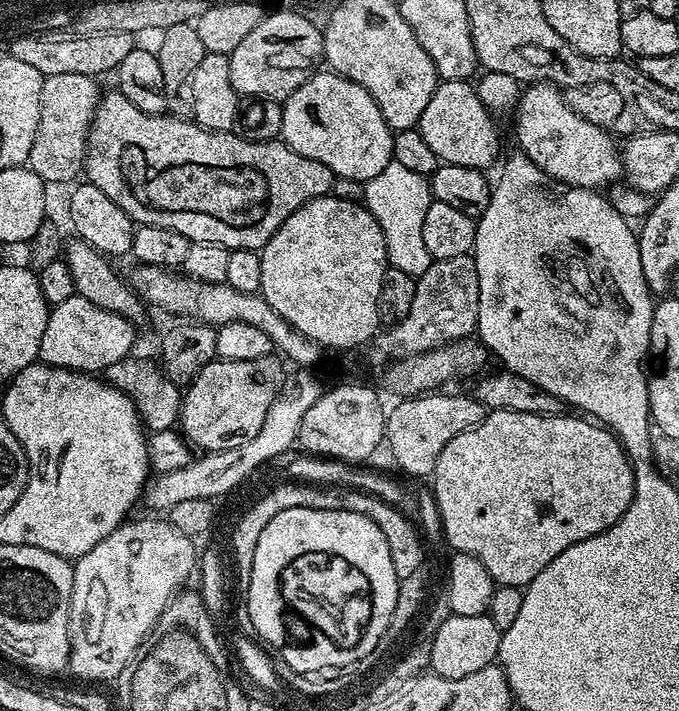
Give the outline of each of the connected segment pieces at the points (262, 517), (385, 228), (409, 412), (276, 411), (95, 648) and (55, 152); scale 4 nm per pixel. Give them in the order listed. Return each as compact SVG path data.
M285 482L277 488L269 490L265 496L260 496L240 516L240 521L232 528L232 554L231 559L236 559L236 576L240 582L247 581L250 571L250 558L254 554L254 546L258 546L258 537L262 530L266 530L270 518L282 514L282 510L294 510L295 508L313 508L314 510L350 510L363 516L369 516L386 534L386 546L390 546L390 562L394 562L394 574L402 580L409 577L414 570L425 566L424 544L420 541L420 532L417 525L407 519L394 506L369 492L357 490L345 490L343 487L321 486L316 483Z
M392 160L377 177L365 181L362 200L382 228L389 265L413 278L425 273L433 261L426 249L426 242L422 240L423 219L433 201L431 181Z
M440 390L435 394L401 399L387 413L386 429L391 433L396 456L404 464L409 477L431 477L442 450L446 450L446 442L450 442L450 438L458 438L458 434L478 426L484 420L485 406L476 400L475 395L447 396L446 393Z
M300 370L297 373L292 389L290 384L287 391L277 396L266 412L262 430L258 430L252 440L242 442L242 446L234 446L230 450L197 455L189 464L182 466L182 470L159 473L146 488L146 504L148 500L149 506L156 511L153 513L166 514L174 506L178 506L178 502L186 502L186 498L212 500L216 496L224 496L227 492L234 491L259 464L267 465L276 455L289 451L297 443L306 410L310 410L310 406L318 402L322 393L322 386L311 376L311 371Z
M152 518L156 520L135 520L129 519L120 525L106 538L102 538L102 542L98 542L98 546L94 546L94 550L90 550L85 556L81 556L74 564L74 590L70 598L70 622L68 623L68 668L76 676L81 676L84 680L108 680L115 681L121 670L131 662L136 651L140 649L140 645L148 639L149 632L158 622L158 618L162 614L162 610L172 601L173 596L177 595L185 587L184 584L188 580L188 575L198 564L198 548L195 548L193 537L178 534L178 530L174 530L174 526L168 523L164 518Z
M54 74L53 76L46 76L42 82L42 102L40 103L40 113L38 114L38 134L34 134L34 146L30 146L30 154L28 155L26 164L32 169L34 174L38 174L38 178L44 180L45 185L52 186L52 184L64 184L67 180L75 181L77 177L84 171L84 155L86 154L86 142L88 141L88 131L92 128L92 118L96 114L96 106L100 102L102 95L102 88L99 88L97 81L93 77L86 74Z

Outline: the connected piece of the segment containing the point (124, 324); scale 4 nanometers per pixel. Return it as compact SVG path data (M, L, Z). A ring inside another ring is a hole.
M72 295L61 304L55 305L48 313L46 330L42 330L40 339L39 359L51 368L65 368L71 372L86 372L89 374L99 373L114 362L129 359L132 343L136 340L136 332L133 321L122 318L110 310L102 310L102 306L94 306L94 302L86 302L86 298Z

